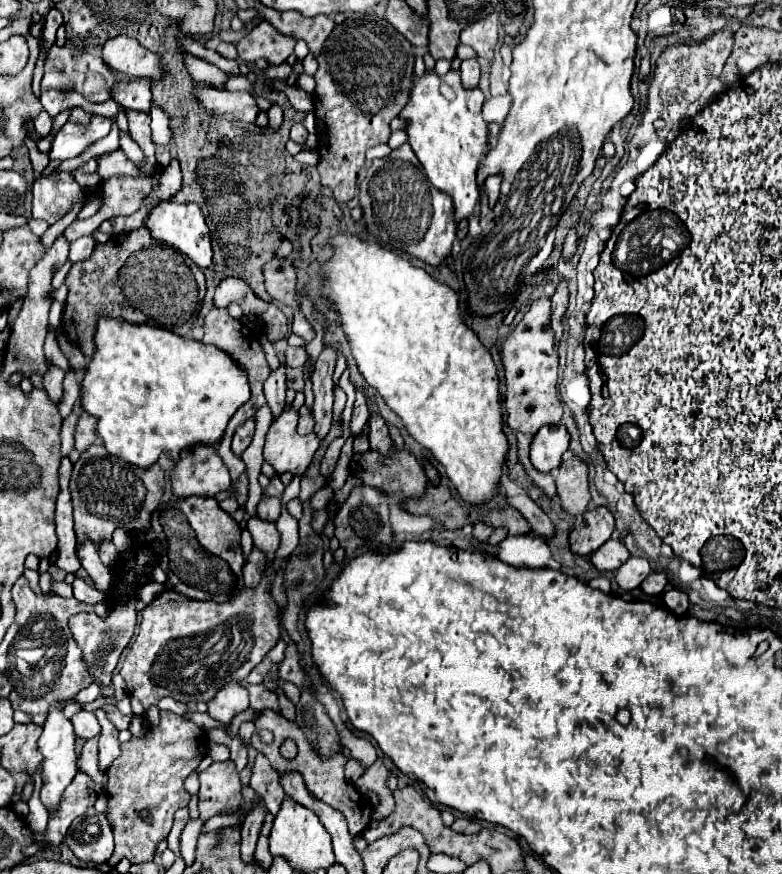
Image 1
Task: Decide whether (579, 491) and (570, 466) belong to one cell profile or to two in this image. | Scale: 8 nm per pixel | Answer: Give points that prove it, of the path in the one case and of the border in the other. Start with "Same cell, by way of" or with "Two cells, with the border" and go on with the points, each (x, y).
Same cell, by way of (568, 480)

